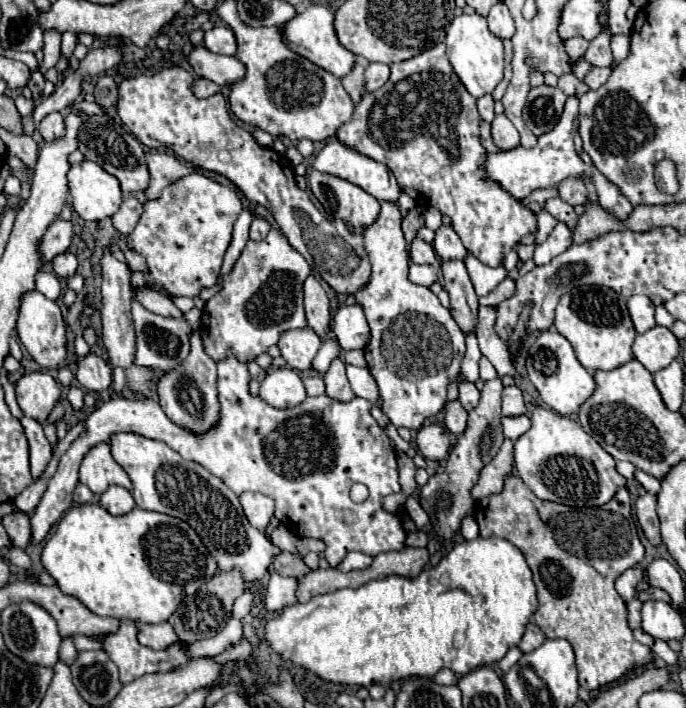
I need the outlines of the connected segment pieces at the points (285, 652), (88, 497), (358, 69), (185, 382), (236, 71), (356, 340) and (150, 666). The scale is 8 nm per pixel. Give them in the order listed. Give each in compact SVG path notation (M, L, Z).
M478 537L478 539L472 539L472 541L456 543L452 547L452 551L446 557L442 557L442 561L436 567L428 567L416 577L390 575L382 581L370 581L370 583L366 583L358 589L340 589L336 593L316 595L308 603L290 605L290 607L284 609L284 613L280 617L266 623L266 639L272 645L272 649L282 655L282 659L290 659L290 661L298 663L300 667L316 673L318 677L322 677L326 681L344 683L344 685L362 685L362 687L370 687L370 685L378 683L378 685L390 687L394 681L402 681L402 679L408 679L408 677L434 677L442 667L452 669L456 675L466 675L466 673L470 673L478 667L498 663L510 647L516 647L520 643L520 639L526 631L526 625L528 625L530 617L534 615L536 607L538 607L536 587L532 583L530 567L526 565L526 559L520 553L520 549L516 549L510 541L500 539L500 537L488 537L488 539Z
M78 483L76 489L74 489L74 503L76 505L82 505L82 503L90 503L92 499L94 499L94 493L86 485Z
M356 63L354 71L350 71L350 75L342 77L340 81L342 81L342 87L346 89L346 93L350 95L350 99L354 101L354 105L360 103L362 95L366 93L366 89L364 89L366 81L364 81L364 67L362 67L362 63Z
M200 333L190 337L188 357L172 371L166 371L156 379L156 393L164 413L178 425L202 433L218 423L218 399L216 399L216 361L206 355Z
M198 45L190 51L188 63L198 77L210 79L218 85L232 85L234 81L242 79L244 71L246 71L244 65L236 57L212 53L202 45Z
M340 305L332 317L332 333L342 351L364 349L370 339L370 327L358 305Z
M120 621L120 629L112 635L102 637L104 651L120 669L120 681L130 683L140 675L170 671L188 661L184 645L176 643L164 651L152 651L138 643L136 623Z

